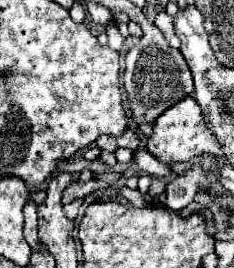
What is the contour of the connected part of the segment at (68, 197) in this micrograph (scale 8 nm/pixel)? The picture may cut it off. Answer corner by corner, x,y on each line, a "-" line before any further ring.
89,180
89,182
85,182
85,184
71,184
65,192
63,192
63,204
69,204
71,200
75,200
75,198
83,198
83,196
87,196
87,194
91,194
91,192
95,192
97,188
105,188
107,186
107,182
99,182
99,180

